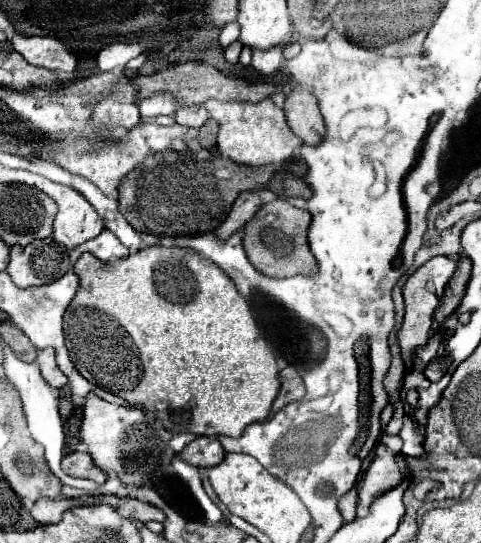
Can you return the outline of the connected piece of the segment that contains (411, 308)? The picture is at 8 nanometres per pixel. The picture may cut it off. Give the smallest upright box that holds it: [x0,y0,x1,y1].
[398,257,456,367]

